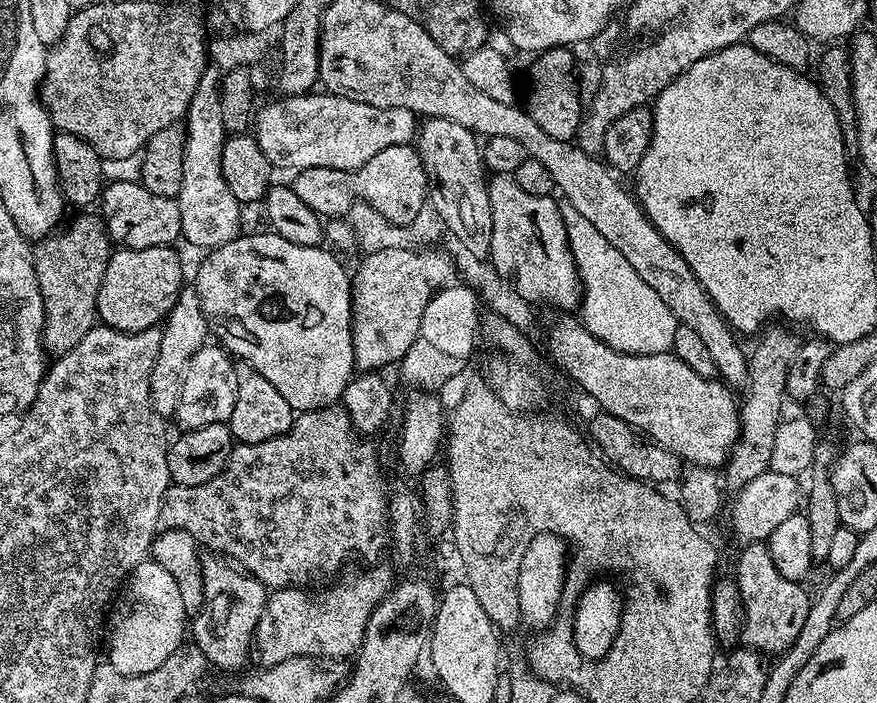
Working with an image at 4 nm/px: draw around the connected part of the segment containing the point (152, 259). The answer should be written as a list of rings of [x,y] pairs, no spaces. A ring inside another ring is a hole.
[[[165,246],[113,251],[98,290],[96,314],[99,323],[119,332],[141,332],[157,327],[176,308],[180,289],[186,284],[184,268],[176,257],[176,250]]]

